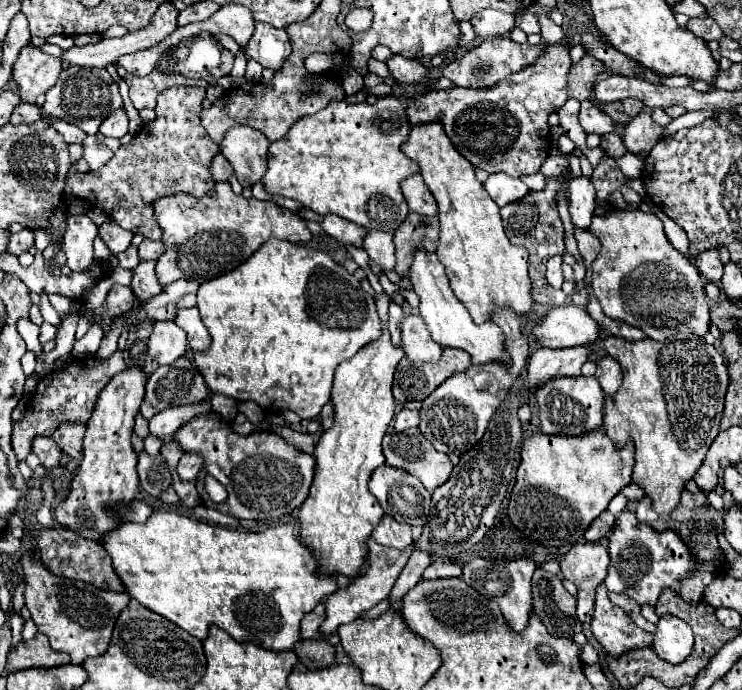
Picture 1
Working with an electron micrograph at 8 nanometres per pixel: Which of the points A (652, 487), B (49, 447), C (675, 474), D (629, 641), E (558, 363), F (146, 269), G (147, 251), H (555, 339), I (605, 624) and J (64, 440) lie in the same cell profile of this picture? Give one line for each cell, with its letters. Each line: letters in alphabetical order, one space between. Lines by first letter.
A C
B
D I
E
F
G
H
J

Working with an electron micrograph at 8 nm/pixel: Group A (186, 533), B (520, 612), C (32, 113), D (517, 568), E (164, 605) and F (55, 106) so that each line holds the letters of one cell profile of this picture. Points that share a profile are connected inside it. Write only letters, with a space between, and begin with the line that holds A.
A E
B D
C
F

